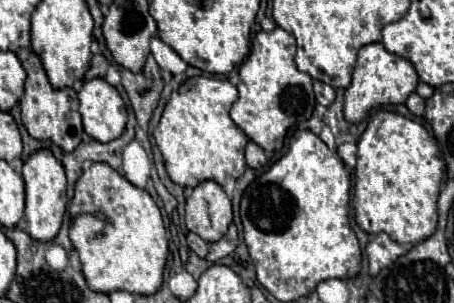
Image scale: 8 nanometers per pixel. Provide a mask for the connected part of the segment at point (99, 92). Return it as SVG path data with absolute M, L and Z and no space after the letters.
M104 78L86 80L78 92L84 130L90 138L110 142L124 132L126 104Z

